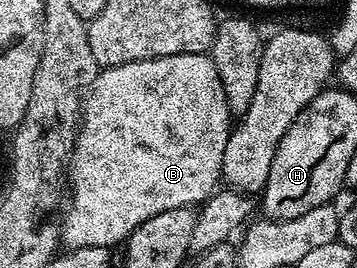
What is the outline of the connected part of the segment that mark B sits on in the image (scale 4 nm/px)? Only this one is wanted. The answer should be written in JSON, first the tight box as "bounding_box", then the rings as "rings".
{"bounding_box":[58,54,233,249],"rings":[[[207,54],[168,55],[165,59],[103,68],[83,104],[76,144],[66,167],[70,198],[68,208],[67,203],[63,208],[64,220],[58,223],[63,246],[112,249],[115,243],[123,244],[128,234],[150,217],[166,213],[166,209],[204,203],[221,182],[223,154],[233,127],[218,69]]]}

